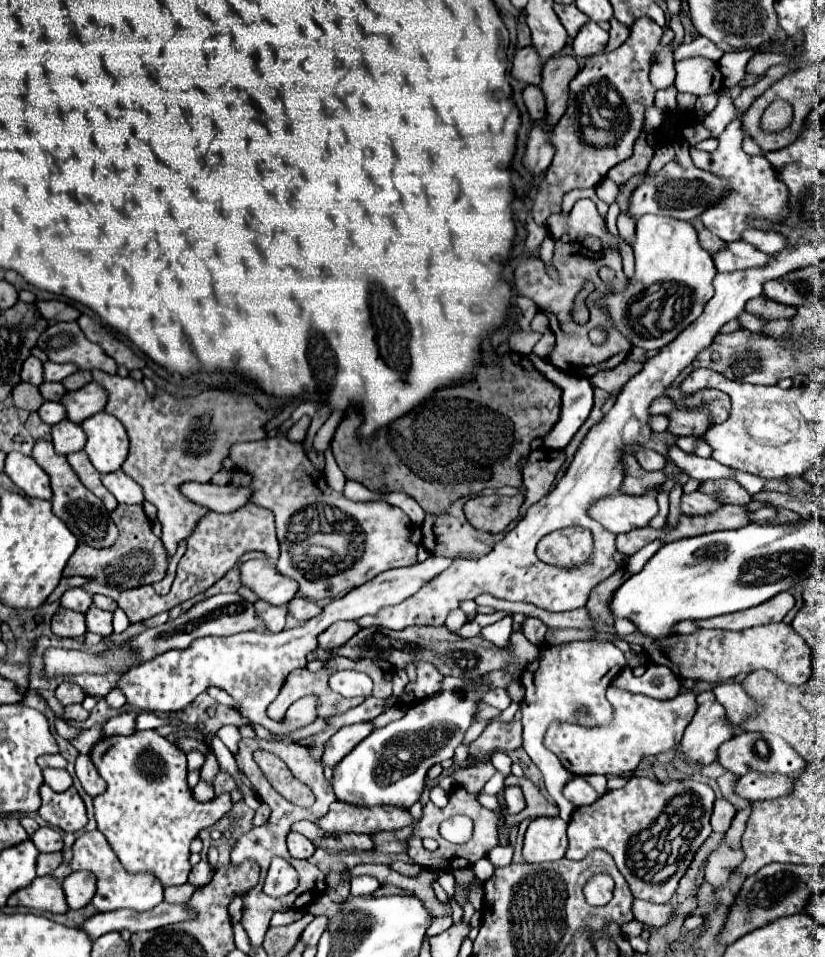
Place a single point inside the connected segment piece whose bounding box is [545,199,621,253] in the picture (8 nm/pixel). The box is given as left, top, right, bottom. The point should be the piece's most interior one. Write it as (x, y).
(584, 220)

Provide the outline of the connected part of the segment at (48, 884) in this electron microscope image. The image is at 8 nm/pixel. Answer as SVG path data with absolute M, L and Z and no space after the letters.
M51 875L37 877L29 887L15 891L9 897L7 905L11 905L11 907L21 905L21 907L29 907L29 909L37 909L37 911L51 911L51 913L69 911L61 883Z

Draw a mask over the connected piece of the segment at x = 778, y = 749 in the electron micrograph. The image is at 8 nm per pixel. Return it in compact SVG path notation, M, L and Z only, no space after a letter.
M741 733L729 739L719 749L719 763L735 775L747 775L751 771L769 771L783 775L797 775L805 769L805 761L791 749L791 745L773 733Z

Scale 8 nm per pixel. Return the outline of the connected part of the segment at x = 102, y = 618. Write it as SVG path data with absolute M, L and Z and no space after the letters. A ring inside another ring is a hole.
M95 605L87 611L87 631L91 631L91 633L97 633L101 637L113 635L111 621L113 621L113 613L111 611L97 609Z

